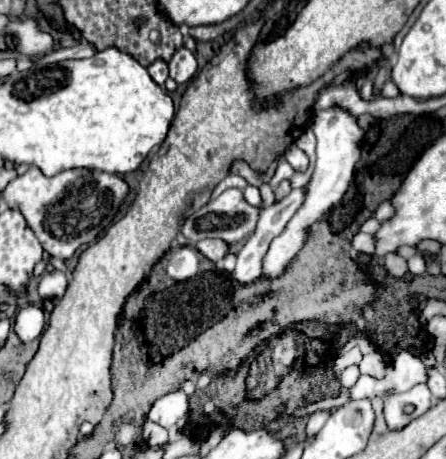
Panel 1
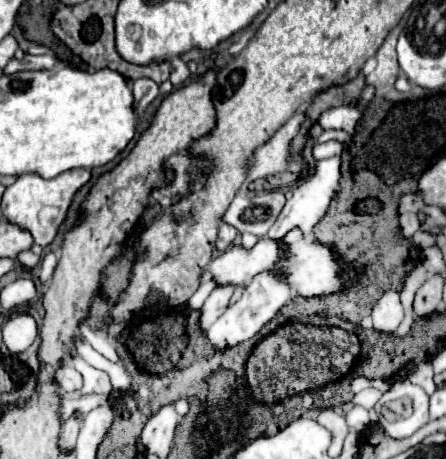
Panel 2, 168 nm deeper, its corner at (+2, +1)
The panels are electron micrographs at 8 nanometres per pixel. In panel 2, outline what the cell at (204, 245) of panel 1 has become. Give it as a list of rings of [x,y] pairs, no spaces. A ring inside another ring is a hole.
[[[221,224],[221,226],[219,226],[219,234],[217,234],[215,248],[217,248],[219,252],[225,252],[227,248],[233,246],[235,236],[237,236],[237,230],[235,230],[235,228],[229,228],[227,224]]]

